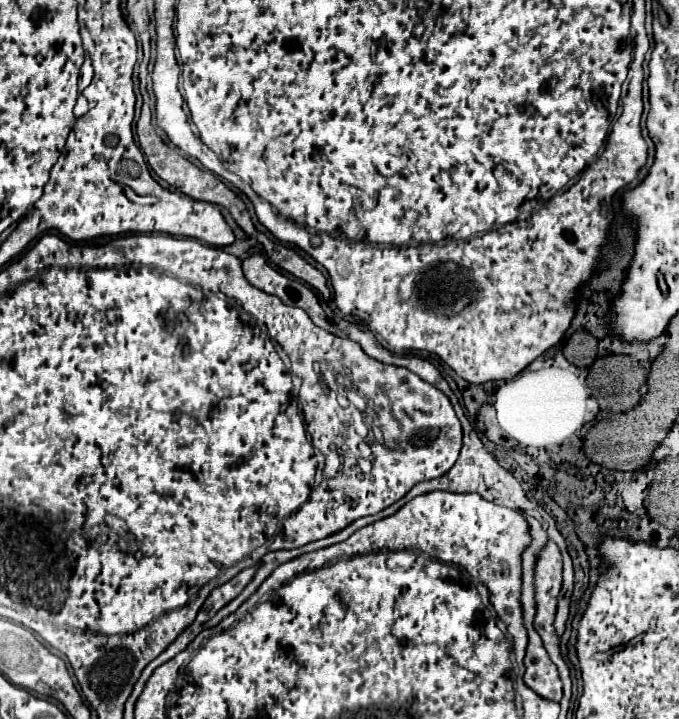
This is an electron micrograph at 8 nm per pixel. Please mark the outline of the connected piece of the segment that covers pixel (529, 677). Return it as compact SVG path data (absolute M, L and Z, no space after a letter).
M525 625L529 633L527 653L525 653L525 675L523 681L529 689L533 689L539 697L549 701L561 701L561 679L557 667L551 663L549 655L541 645L541 637L533 629L533 625Z

